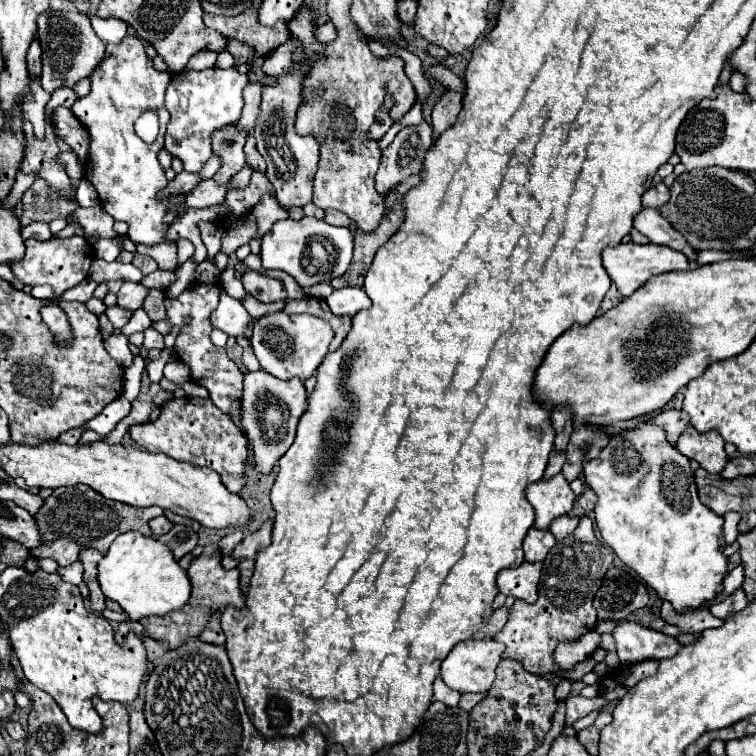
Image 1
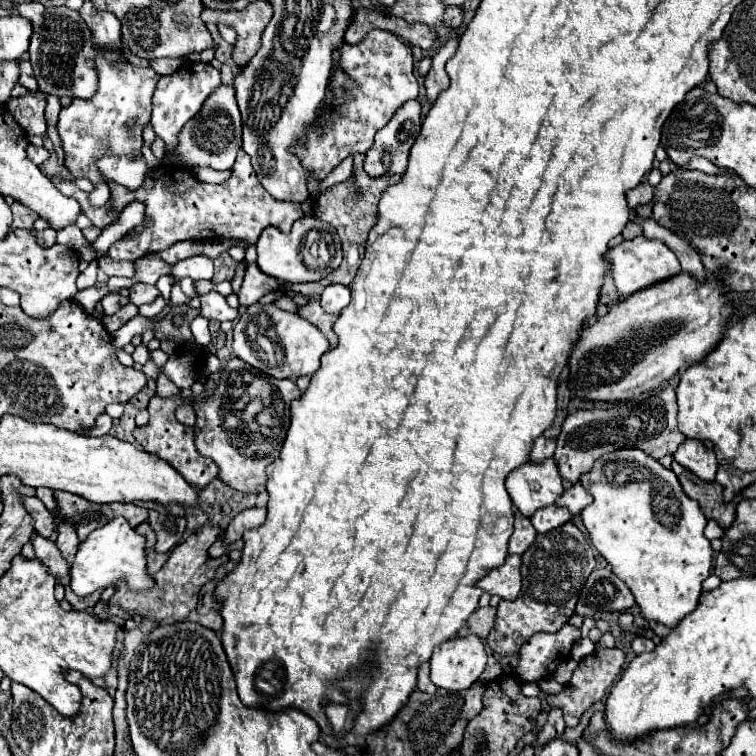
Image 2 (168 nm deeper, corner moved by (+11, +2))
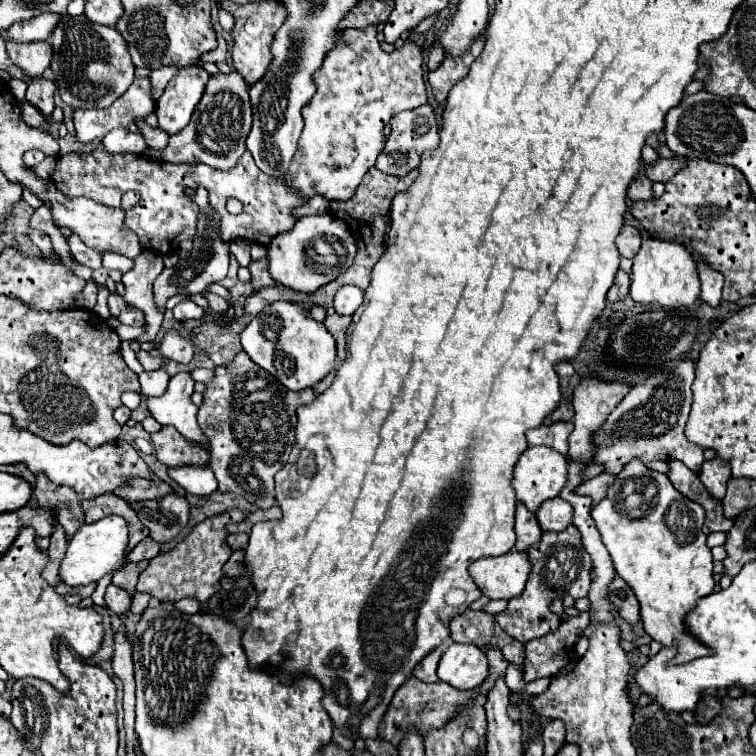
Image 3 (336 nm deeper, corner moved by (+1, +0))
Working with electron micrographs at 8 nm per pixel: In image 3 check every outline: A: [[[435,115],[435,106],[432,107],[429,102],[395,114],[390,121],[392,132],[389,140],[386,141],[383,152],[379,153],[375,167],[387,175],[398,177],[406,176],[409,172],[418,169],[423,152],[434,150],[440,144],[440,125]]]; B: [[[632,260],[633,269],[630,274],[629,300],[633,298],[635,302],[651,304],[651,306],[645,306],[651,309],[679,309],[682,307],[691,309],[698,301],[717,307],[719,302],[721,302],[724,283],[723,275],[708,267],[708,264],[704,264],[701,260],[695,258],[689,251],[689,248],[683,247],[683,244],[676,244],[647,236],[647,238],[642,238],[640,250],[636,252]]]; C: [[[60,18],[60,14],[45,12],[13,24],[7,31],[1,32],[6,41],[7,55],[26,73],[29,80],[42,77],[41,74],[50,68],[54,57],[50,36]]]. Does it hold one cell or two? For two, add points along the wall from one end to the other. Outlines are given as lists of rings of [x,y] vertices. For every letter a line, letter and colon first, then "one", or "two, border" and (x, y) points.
A: one
B: two, border (697, 259), (695, 265), (699, 279), (700, 300)
C: two, border (5, 40), (14, 39), (22, 42), (31, 40), (49, 41)

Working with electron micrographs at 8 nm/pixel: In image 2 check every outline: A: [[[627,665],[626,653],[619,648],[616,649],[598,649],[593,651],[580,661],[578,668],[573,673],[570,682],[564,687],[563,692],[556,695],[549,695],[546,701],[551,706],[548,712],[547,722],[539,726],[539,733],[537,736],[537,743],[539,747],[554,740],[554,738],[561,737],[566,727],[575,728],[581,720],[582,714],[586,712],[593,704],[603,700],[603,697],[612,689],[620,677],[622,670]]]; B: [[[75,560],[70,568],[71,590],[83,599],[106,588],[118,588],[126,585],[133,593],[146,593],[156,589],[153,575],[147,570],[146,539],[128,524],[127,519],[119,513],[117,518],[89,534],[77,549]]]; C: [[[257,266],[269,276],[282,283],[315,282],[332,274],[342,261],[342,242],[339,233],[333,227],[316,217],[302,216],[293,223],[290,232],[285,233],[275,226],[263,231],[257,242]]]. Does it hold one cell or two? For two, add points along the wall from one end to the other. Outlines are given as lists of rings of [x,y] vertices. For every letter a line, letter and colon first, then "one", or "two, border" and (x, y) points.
A: two, border (551, 707), (557, 706), (562, 711), (563, 721), (566, 726)
B: one
C: one

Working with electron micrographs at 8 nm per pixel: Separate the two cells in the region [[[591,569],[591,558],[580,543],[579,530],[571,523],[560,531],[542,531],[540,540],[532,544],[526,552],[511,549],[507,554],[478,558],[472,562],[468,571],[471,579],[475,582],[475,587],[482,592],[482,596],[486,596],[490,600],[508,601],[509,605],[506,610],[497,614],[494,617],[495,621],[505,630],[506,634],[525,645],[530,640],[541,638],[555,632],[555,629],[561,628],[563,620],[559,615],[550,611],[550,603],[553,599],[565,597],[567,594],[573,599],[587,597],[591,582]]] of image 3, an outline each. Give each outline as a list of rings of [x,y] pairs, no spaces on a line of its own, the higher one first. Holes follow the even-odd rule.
[[[572,523],[560,531],[542,531],[540,540],[528,548],[528,555],[532,569],[525,589],[519,596],[508,600],[506,610],[494,617],[506,634],[523,645],[561,628],[563,620],[550,611],[550,603],[553,599],[565,597],[567,594],[573,599],[587,597],[592,569],[591,558],[580,543],[579,530]]]
[[[511,549],[507,554],[476,559],[468,571],[482,596],[508,601],[523,592],[531,569],[528,551]]]

